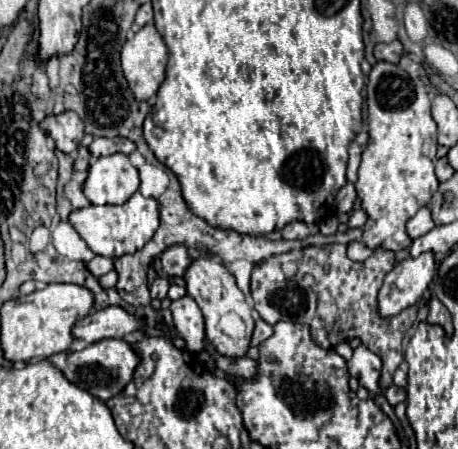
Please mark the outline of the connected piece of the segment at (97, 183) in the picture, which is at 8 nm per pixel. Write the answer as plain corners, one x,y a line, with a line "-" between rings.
125,154
97,158
83,184
91,204
125,204
139,190
139,172

